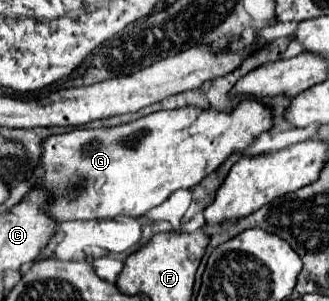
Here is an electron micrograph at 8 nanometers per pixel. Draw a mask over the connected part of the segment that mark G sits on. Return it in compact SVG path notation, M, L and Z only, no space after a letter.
M241 100L231 112L219 112L219 110L203 110L203 108L195 108L195 106L183 106L177 110L161 110L149 116L143 116L131 124L123 124L123 126L115 126L115 128L95 128L95 130L73 130L67 134L57 134L57 136L49 136L43 144L43 156L41 156L41 164L45 166L45 174L41 176L39 184L43 184L47 190L51 188L55 194L55 200L51 202L49 212L57 218L57 220L99 220L99 218L119 218L119 216L143 216L147 210L163 204L175 190L179 188L193 188L197 186L205 176L209 176L211 172L215 172L231 154L243 152L247 150L257 136L261 136L261 132L267 132L273 128L273 110L263 104L261 100Z

